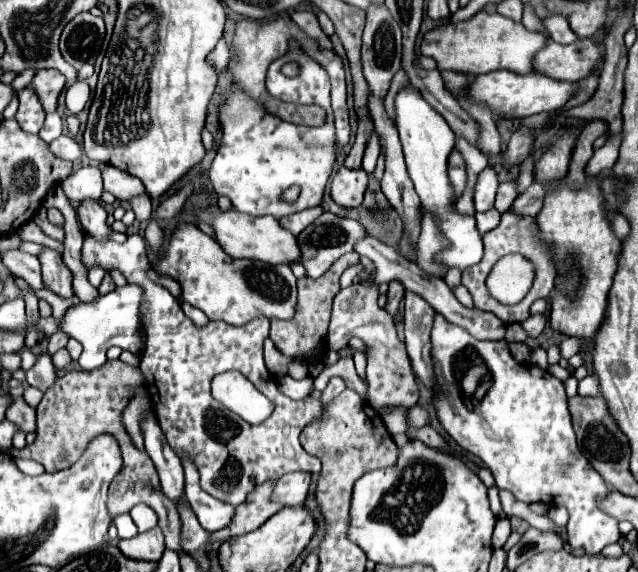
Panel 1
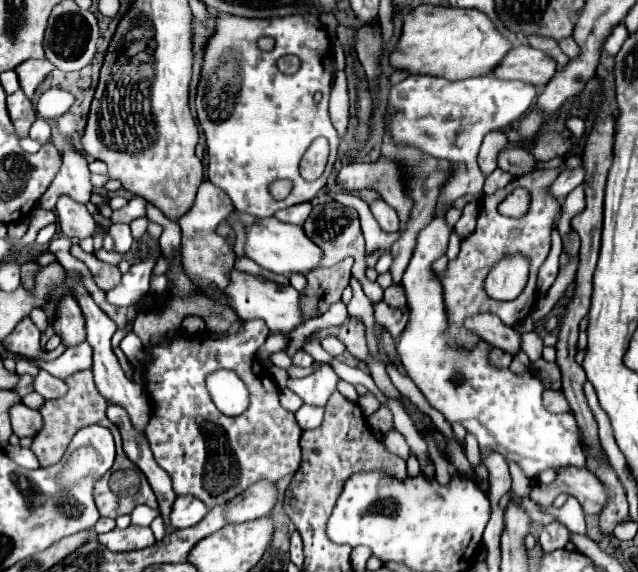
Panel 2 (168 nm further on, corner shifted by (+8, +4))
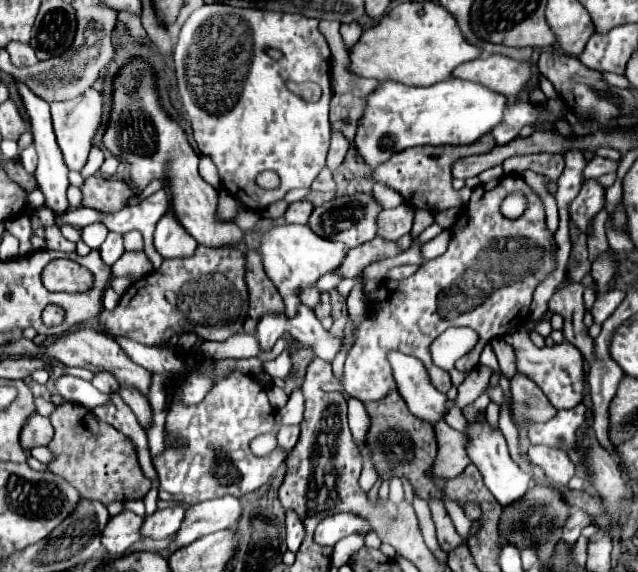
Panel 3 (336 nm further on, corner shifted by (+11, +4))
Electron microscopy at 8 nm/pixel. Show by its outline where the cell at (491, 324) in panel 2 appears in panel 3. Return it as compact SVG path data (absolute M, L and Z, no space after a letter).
M511 328L505 334L505 342L515 350L519 372L525 374L527 378L531 378L557 410L573 408L583 400L583 380L585 380L583 378L583 360L581 360L581 352L573 344L563 340L561 344L555 344L551 348L547 348L547 346L537 348L529 340L529 334L525 328L523 330Z

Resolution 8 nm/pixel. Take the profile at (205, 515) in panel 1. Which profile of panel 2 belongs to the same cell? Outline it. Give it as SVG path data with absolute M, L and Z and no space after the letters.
M178 496L170 512L170 526L174 530L190 528L198 524L206 516L206 512L208 512L206 504L196 500L194 496Z

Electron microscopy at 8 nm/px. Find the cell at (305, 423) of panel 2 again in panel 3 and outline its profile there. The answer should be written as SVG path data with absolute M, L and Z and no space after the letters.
M281 426L281 430L279 430L279 446L289 452L299 440L299 430L301 430L299 426Z

